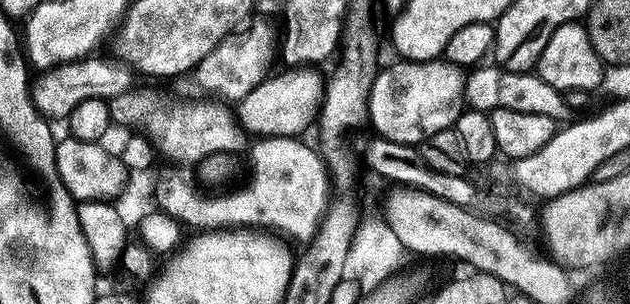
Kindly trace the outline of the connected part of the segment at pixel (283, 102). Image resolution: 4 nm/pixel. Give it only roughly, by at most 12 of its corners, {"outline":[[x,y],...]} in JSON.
{"outline":[[319,71],[267,79],[237,103],[247,135],[292,138],[323,101]]}

